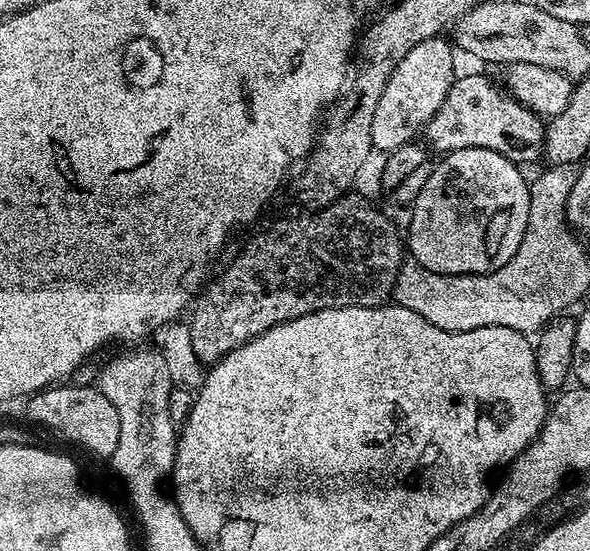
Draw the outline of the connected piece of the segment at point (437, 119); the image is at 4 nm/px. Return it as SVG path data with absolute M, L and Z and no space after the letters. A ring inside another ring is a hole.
M483 75L456 78L445 101L427 122L425 143L432 152L446 153L457 149L493 149L516 165L531 163L541 155L541 136L545 123L528 107L522 107L502 86L490 83ZM435 150L435 151L434 151Z

